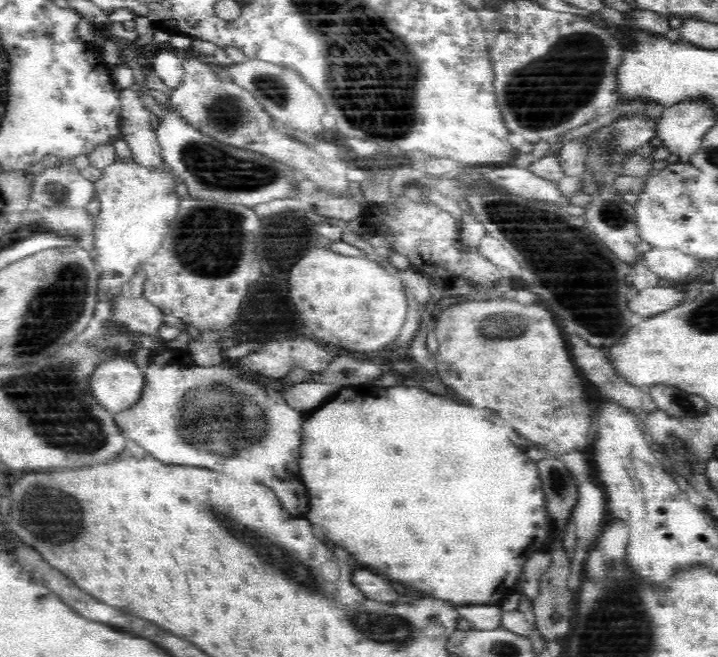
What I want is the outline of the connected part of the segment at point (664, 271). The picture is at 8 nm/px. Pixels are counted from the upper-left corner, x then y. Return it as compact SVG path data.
M656 246L648 254L643 254L643 260L652 272L658 274L662 279L677 283L687 279L701 263L694 256Z

